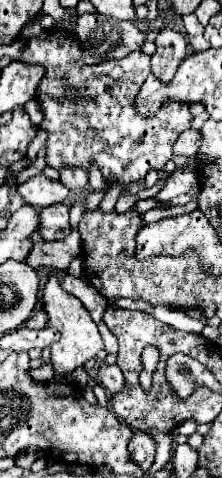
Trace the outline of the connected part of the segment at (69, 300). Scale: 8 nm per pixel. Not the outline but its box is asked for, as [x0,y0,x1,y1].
[41,273,103,375]

